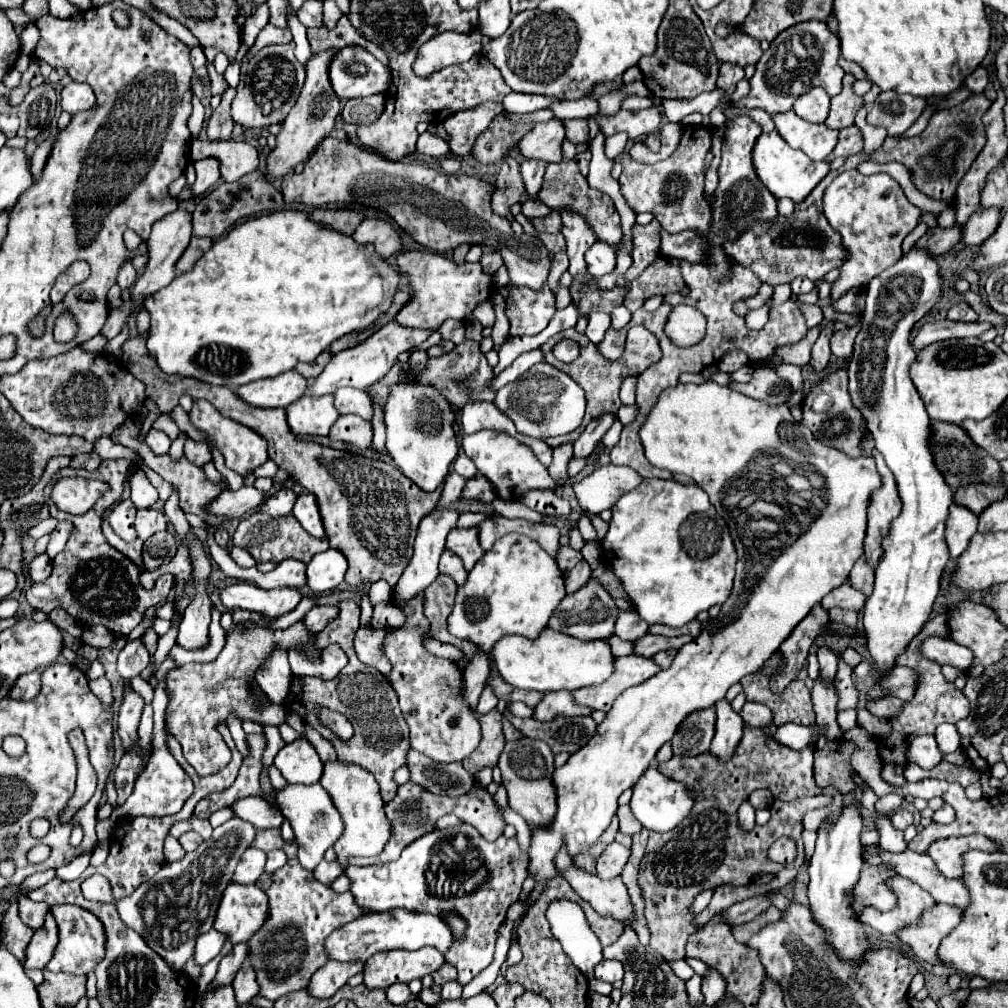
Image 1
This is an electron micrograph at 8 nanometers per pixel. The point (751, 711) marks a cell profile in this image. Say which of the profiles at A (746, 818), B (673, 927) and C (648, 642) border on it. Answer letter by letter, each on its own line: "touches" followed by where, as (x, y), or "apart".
A: apart
B: touches (753, 726)
C: apart

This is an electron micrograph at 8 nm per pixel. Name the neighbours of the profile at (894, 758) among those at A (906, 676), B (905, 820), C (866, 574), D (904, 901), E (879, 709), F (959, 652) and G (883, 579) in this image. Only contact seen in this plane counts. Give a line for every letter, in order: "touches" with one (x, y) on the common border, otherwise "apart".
A: touches (917, 679)
B: apart
C: apart
D: apart
E: touches (898, 713)
F: touches (927, 658)
G: touches (909, 642)

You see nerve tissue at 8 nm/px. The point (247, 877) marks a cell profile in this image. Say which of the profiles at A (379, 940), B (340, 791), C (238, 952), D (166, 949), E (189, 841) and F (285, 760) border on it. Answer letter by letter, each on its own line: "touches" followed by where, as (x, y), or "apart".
A: apart
B: apart
C: apart
D: touches (237, 864)
E: apart
F: apart

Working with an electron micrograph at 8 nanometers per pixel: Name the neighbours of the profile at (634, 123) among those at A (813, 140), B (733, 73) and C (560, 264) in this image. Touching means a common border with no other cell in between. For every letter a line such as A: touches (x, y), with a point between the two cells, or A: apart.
A: apart
B: apart
C: apart

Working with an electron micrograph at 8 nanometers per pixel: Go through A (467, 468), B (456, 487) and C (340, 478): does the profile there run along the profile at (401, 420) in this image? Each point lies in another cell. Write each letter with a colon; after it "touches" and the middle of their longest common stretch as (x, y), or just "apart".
A: touches (453, 460)
B: touches (445, 479)
C: touches (410, 478)

